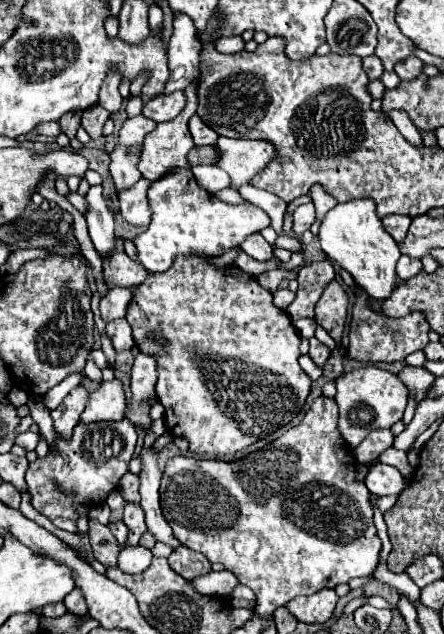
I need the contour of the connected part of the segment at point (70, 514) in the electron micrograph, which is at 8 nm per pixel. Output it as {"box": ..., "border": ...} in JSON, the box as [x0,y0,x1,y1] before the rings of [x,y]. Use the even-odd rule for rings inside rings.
{"box":[26,419,136,533],"border":[[[128,419],[116,423],[102,421],[90,425],[76,425],[70,441],[60,441],[58,437],[54,453],[48,453],[44,459],[30,463],[26,471],[26,483],[32,507],[46,515],[56,527],[71,533],[76,532],[76,521],[79,517],[76,507],[100,505],[106,501],[110,491],[118,489],[118,481],[128,471],[128,463],[134,455],[136,439],[136,427]],[[60,457],[64,457],[62,465]],[[60,485],[64,489],[72,489],[74,494],[64,495]]]}

